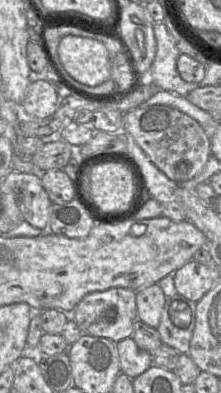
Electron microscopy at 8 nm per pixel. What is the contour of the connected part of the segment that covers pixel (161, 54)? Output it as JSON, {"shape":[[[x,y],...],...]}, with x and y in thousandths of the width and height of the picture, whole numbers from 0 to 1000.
{"shape":[[[742,53],[697,56],[692,71],[710,127],[656,198],[692,209],[715,226],[810,244],[842,244],[864,232],[910,221],[910,214],[833,206],[801,181],[801,150],[814,132]]]}

